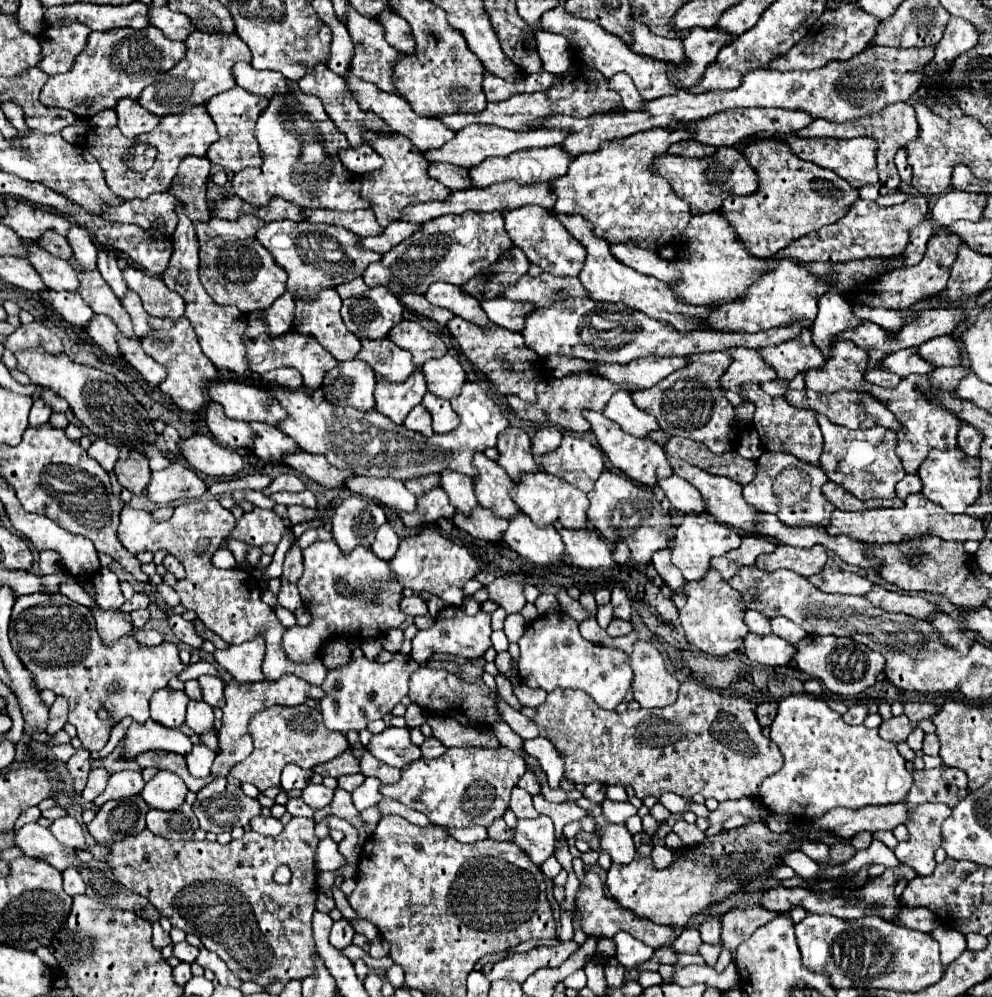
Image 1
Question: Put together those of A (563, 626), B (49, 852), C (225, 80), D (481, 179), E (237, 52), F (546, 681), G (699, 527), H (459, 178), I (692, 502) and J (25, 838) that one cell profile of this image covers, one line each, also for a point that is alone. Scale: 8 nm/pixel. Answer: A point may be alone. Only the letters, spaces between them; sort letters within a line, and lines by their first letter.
A F
B J
C E
D
G
H
I

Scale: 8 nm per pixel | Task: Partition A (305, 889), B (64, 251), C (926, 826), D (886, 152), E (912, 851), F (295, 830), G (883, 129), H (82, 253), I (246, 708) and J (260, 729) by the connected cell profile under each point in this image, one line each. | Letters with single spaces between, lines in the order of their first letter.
A F
B
C E
D G
H
I
J

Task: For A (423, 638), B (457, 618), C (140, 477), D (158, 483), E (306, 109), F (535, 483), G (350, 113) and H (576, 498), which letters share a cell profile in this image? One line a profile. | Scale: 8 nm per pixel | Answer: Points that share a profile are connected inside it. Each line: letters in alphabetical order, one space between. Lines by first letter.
A B
C
D
E
F H
G

